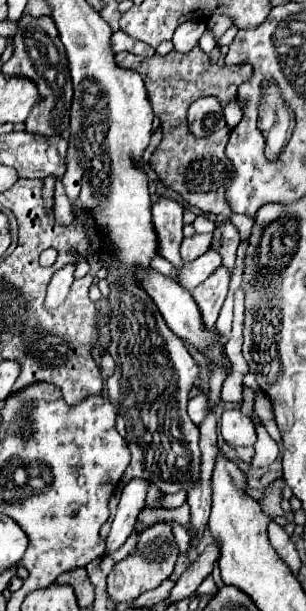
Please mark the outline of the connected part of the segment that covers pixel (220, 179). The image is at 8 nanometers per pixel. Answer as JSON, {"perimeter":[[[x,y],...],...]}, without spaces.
{"perimeter":[[[195,46],[191,52],[181,54],[177,50],[169,52],[167,56],[151,56],[151,58],[139,58],[129,52],[119,52],[115,56],[115,62],[121,68],[129,68],[137,74],[141,74],[149,102],[153,106],[155,116],[161,120],[161,130],[163,130],[163,140],[155,148],[151,156],[151,168],[159,176],[159,180],[181,194],[181,198],[201,210],[203,214],[221,214],[225,218],[231,216],[231,210],[223,198],[223,190],[229,184],[231,178],[231,166],[225,158],[225,148],[229,140],[231,129],[224,127],[216,132],[216,150],[214,150],[214,132],[205,138],[196,138],[187,128],[187,108],[197,100],[197,98],[214,96],[224,108],[229,101],[237,96],[239,84],[249,80],[251,76],[251,66],[243,64],[237,68],[237,72],[231,72],[227,66],[213,64],[209,56]]]}

